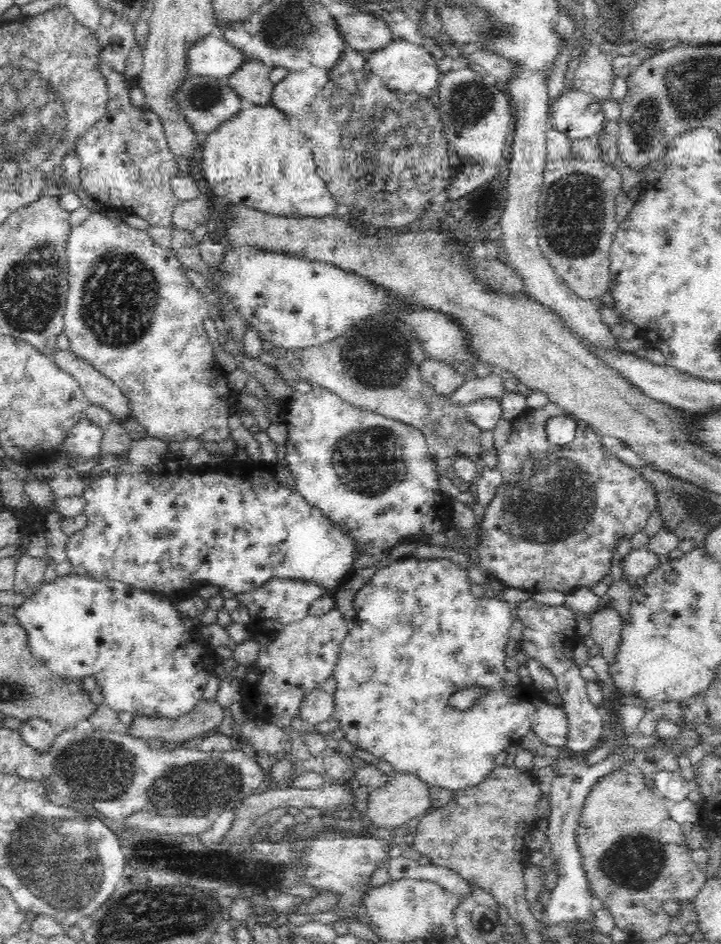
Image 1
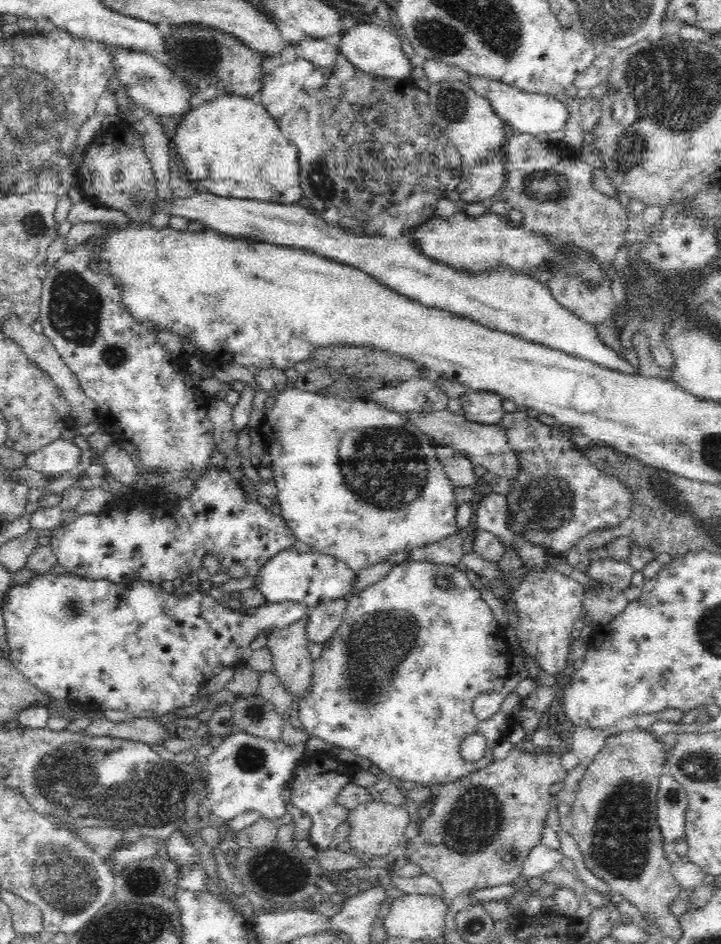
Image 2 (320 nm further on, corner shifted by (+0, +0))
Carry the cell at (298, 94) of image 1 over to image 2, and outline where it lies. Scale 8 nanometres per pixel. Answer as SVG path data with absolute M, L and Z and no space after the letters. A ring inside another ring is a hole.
M298 59L282 63L263 79L258 100L274 118L279 119L295 107L295 98L304 88L307 76L317 69L312 61Z

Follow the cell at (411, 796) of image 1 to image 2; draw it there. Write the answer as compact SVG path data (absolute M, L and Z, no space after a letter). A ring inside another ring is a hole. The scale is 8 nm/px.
M372 800L357 806L350 812L347 823L350 824L350 837L347 842L350 850L356 853L370 854L372 857L386 857L404 839L404 834L412 816L405 804L396 805L390 802Z

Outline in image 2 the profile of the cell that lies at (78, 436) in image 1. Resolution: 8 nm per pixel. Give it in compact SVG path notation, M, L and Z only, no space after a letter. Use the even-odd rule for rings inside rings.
M57 438L50 444L44 445L40 450L30 454L26 458L26 466L54 478L60 476L63 472L70 472L78 468L80 460L82 460L82 449L78 448L74 441L68 440L68 438Z

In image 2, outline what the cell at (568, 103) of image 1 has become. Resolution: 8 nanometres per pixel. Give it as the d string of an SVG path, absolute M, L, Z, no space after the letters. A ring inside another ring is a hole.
M473 75L466 82L472 85L474 91L488 97L492 101L494 111L504 119L505 124L511 126L516 133L527 133L533 136L540 136L543 133L552 134L552 132L560 132L566 128L566 124L570 122L570 110L566 106L566 102L562 97L545 95L540 93L522 92L517 88L508 86L498 80L488 80L482 76Z

